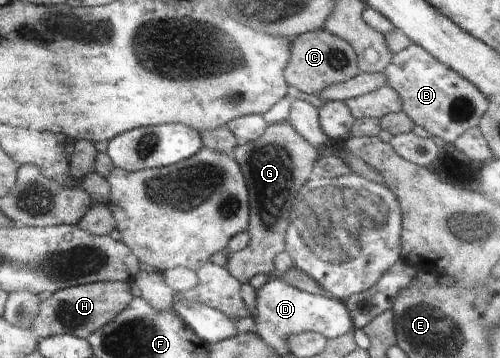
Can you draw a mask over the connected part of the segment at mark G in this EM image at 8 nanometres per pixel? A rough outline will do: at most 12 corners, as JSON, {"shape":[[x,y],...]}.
{"shape":[[289,121],[232,157],[248,189],[250,243],[228,259],[270,275],[292,199],[319,152]]}

